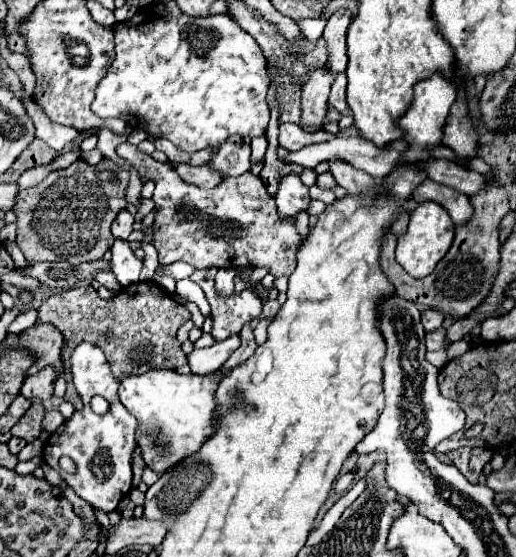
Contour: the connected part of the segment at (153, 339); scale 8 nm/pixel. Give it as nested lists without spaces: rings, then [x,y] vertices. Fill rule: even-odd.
[[[136,282],[136,284],[128,286],[128,288],[124,288],[120,294],[116,294],[112,300],[102,300],[92,286],[74,288],[74,290],[54,294],[48,300],[44,300],[42,306],[38,308],[38,320],[36,322],[38,324],[52,324],[62,332],[64,344],[66,344],[62,348],[62,362],[64,362],[66,384],[68,384],[64,400],[70,402],[76,410],[82,410],[82,400],[76,396],[76,388],[72,382],[70,370],[70,354],[80,342],[92,342],[98,348],[102,348],[102,352],[106,354],[106,360],[108,360],[108,364],[110,364],[116,378],[140,376],[140,374],[146,374],[152,368],[154,370],[158,370],[158,368],[174,370],[174,368],[186,364],[186,356],[184,356],[184,352],[180,348],[180,342],[176,340],[176,330],[188,320],[190,320],[190,312],[182,304],[176,304],[158,284],[154,284],[154,282]]]

